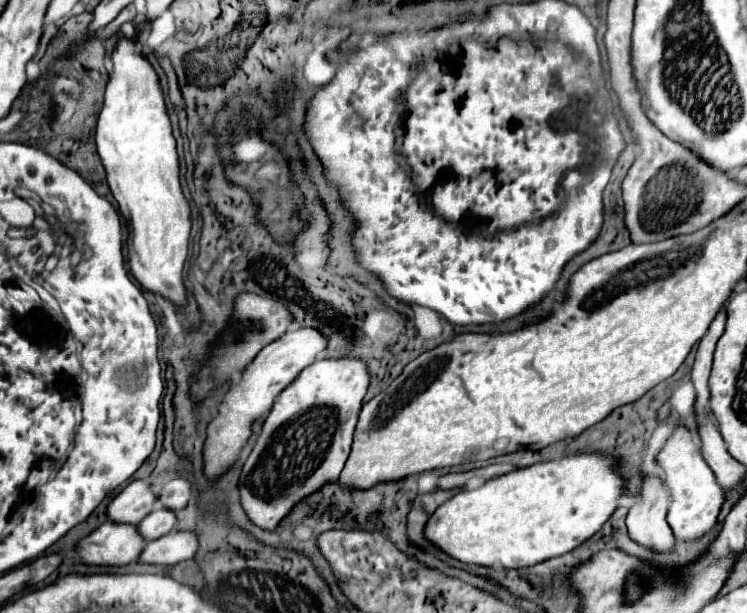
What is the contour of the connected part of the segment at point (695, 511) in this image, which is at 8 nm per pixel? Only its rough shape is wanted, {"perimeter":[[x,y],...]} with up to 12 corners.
{"perimeter":[[685,425],[657,455],[675,537],[717,523],[723,489]]}

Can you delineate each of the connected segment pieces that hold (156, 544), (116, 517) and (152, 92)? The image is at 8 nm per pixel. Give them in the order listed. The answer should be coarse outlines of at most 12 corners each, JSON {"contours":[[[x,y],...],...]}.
{"contours":[[[195,533],[149,541],[137,561],[177,565],[193,559]],[[131,481],[107,517],[137,525],[157,505],[147,481]],[[121,37],[97,151],[145,289],[187,301],[191,211],[153,67]]]}

